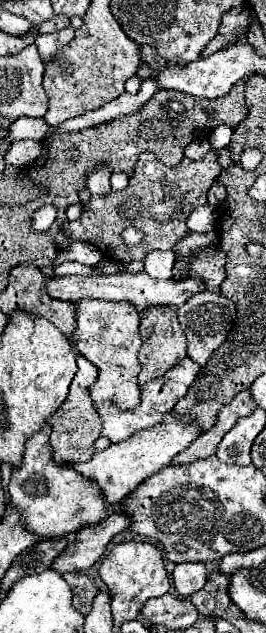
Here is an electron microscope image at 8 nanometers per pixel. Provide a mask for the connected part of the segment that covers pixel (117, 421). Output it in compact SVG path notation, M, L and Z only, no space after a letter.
M186 358L186 360L182 360L182 364L176 364L174 368L170 368L170 372L166 372L166 376L160 376L158 380L152 380L150 384L140 386L142 402L140 402L140 406L134 408L134 410L122 412L122 410L114 408L114 404L110 404L110 402L106 402L106 404L96 404L96 410L98 410L98 414L102 416L102 422L104 422L104 424L102 424L102 436L106 436L106 438L110 438L114 444L118 444L118 442L128 440L130 436L134 436L134 434L140 432L140 430L148 430L148 428L160 424L162 418L164 418L164 414L170 412L170 410L174 408L174 404L176 404L180 398L186 396L186 392L188 392L190 384L194 382L198 370L200 370L200 366L194 364L194 360Z

